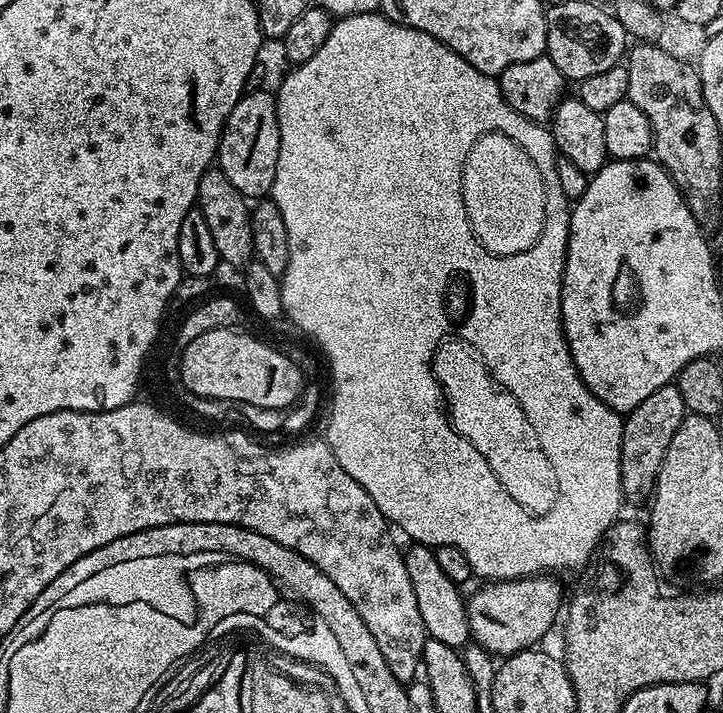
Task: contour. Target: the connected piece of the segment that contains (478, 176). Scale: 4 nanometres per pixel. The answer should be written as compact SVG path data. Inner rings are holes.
M491 132L471 147L466 162L472 168L472 200L476 200L476 204L466 206L466 214L480 244L496 256L513 256L532 248L544 229L545 191L541 189L540 196L512 192L512 188L528 188L528 180L541 178L529 155L510 137ZM488 188L508 188L508 192L488 192ZM484 196L512 196L512 200L524 200L524 204L480 204Z

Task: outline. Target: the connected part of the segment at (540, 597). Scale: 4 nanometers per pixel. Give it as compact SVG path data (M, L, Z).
M541 574L527 576L521 580L494 580L485 583L471 597L467 597L468 630L473 641L477 640L488 652L493 652L496 658L507 658L516 652L527 652L535 649L536 644L552 628L556 615L561 615L562 600L560 604L560 584L555 575Z

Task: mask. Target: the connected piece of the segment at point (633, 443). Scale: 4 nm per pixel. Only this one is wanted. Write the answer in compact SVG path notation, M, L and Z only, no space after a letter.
M675 383L662 386L646 398L633 412L624 416L624 433L622 434L622 490L625 497L631 500L647 501L651 497L658 470L662 466L662 458L666 458L666 450L670 446L670 438L678 434L678 426L682 426L686 409L682 402L682 394Z

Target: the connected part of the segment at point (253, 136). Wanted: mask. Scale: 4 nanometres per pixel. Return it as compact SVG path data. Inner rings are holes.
M245 91L239 102L234 106L232 113L228 115L228 121L224 123L224 133L220 135L220 147L218 149L220 171L226 174L226 178L230 178L230 182L234 182L236 189L246 198L264 198L272 191L279 153L280 123L276 113L275 95L270 92Z

